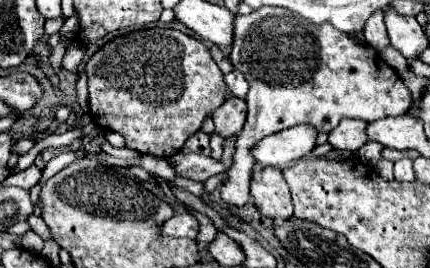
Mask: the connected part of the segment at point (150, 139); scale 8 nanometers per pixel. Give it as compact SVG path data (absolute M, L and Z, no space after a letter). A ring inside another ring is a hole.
M141 28L103 44L85 64L89 86L89 112L97 126L113 130L125 138L125 146L141 154L169 158L181 150L185 140L195 134L203 120L225 100L223 72L211 58L203 42L173 28Z

